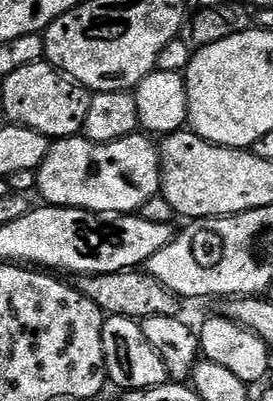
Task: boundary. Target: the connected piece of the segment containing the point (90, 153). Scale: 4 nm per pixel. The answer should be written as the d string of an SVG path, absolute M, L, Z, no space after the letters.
M142 132L129 134L115 142L89 142L84 136L57 139L36 171L36 190L42 193L41 201L52 206L66 206L69 210L89 210L92 214L141 211L142 205L159 193L161 184L158 146L149 141L153 142Z

